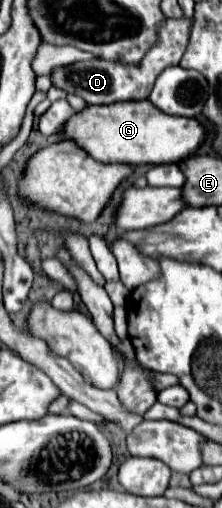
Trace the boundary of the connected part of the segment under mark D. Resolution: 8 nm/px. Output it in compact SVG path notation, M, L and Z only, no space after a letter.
M180 17L180 19L168 19L164 27L160 29L160 43L148 51L148 55L142 59L140 65L122 65L112 63L104 59L90 59L82 63L74 63L68 67L60 67L52 73L52 83L56 87L62 87L68 93L74 93L82 97L88 105L108 105L116 101L142 101L152 91L152 85L156 77L172 65L178 65L186 47L188 47L188 33L192 29L194 17Z

